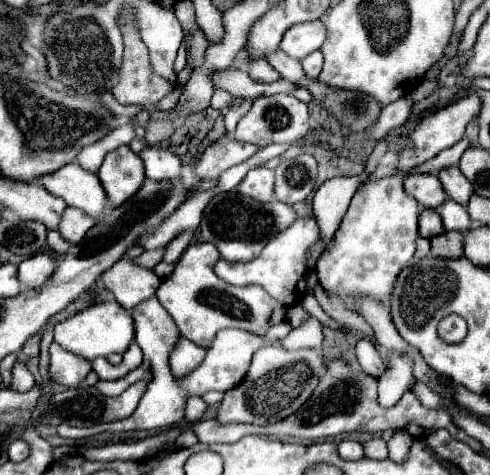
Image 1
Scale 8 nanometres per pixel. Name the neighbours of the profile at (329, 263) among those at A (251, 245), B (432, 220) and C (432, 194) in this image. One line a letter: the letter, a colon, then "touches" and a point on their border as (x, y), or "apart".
A: apart
B: touches (418, 222)
C: touches (410, 194)

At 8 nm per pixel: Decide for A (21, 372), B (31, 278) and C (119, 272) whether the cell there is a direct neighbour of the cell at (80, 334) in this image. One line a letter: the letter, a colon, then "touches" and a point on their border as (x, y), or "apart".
A: apart
B: apart
C: touches (120, 304)

